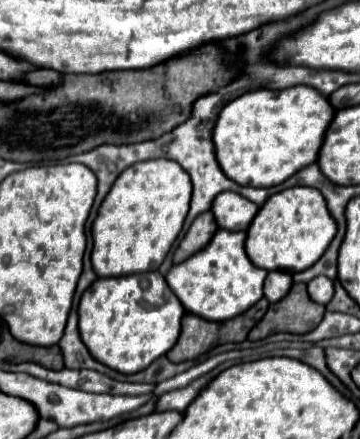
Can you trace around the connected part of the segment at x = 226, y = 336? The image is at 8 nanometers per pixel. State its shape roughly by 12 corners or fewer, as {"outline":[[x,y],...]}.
{"outline":[[267,299],[225,323],[185,313],[169,361],[193,361],[241,343],[267,313]]}

